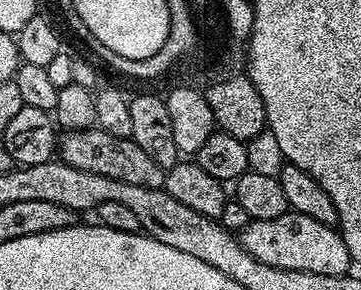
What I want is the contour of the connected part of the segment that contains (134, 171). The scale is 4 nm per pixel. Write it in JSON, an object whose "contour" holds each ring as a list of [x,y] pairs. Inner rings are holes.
{"contour":[[[99,128],[90,130],[69,130],[58,142],[59,161],[78,168],[82,172],[94,172],[110,176],[110,180],[122,180],[126,184],[138,184],[138,188],[161,189],[164,184],[165,170],[133,138],[110,136],[110,132]]]}

